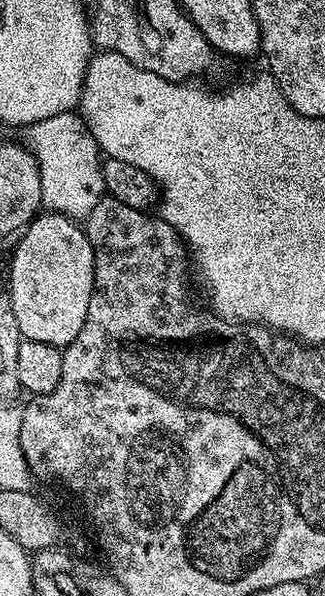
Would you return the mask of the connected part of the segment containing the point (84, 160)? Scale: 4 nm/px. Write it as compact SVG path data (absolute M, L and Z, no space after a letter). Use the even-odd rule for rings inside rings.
M76 111L60 112L24 125L21 138L40 167L41 203L69 219L83 220L102 199L104 178L101 151L86 122Z

